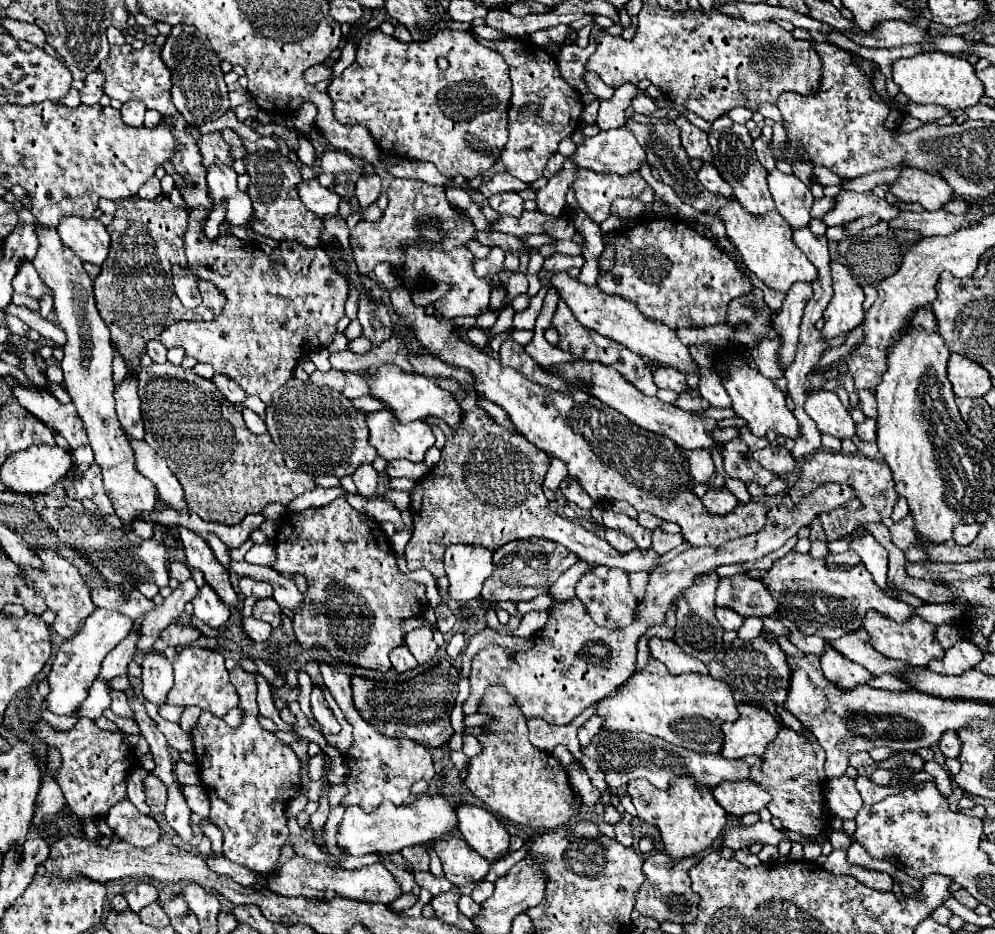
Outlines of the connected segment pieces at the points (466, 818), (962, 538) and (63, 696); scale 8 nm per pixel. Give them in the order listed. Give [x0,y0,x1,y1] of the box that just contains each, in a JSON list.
[[457,805,509,863],[953,523,979,545],[47,609,131,715]]

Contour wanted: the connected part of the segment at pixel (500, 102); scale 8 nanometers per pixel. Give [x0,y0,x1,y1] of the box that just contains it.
[327,29,511,179]

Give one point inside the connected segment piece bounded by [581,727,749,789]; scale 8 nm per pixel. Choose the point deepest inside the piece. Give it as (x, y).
(621, 756)

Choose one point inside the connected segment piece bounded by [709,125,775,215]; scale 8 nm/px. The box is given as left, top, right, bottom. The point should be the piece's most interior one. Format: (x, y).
(733, 154)

